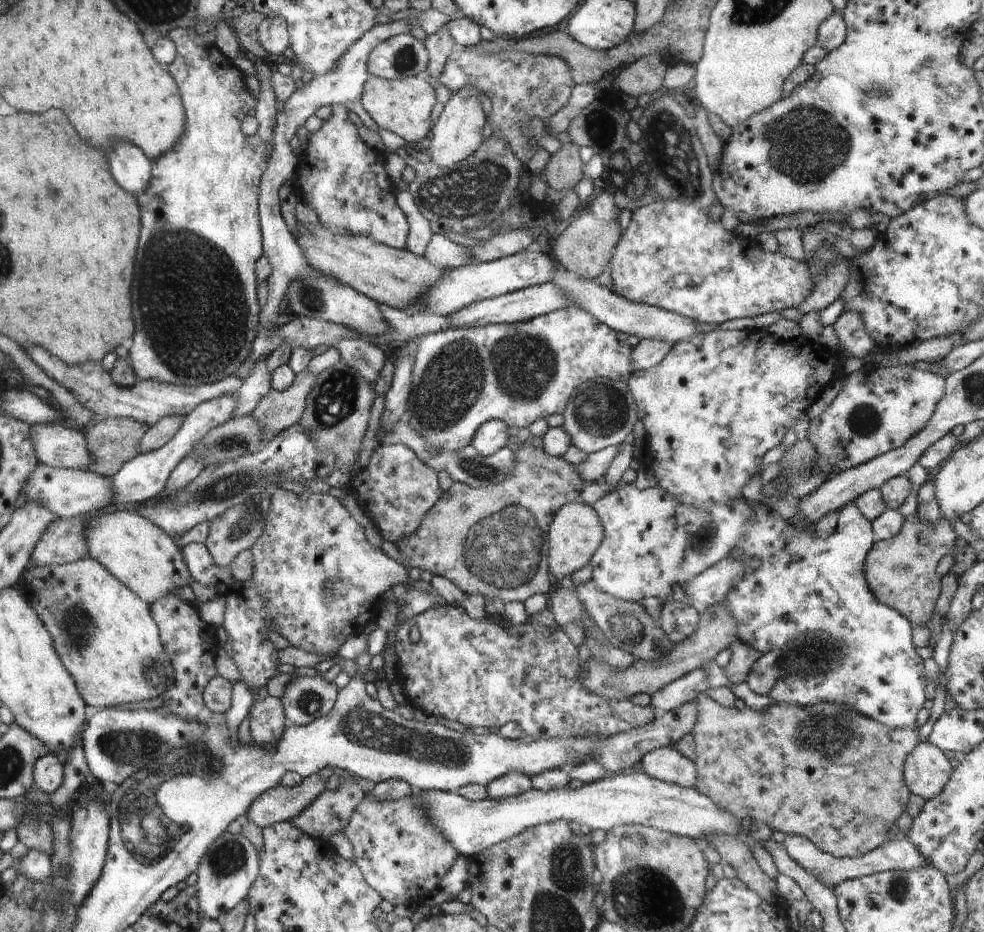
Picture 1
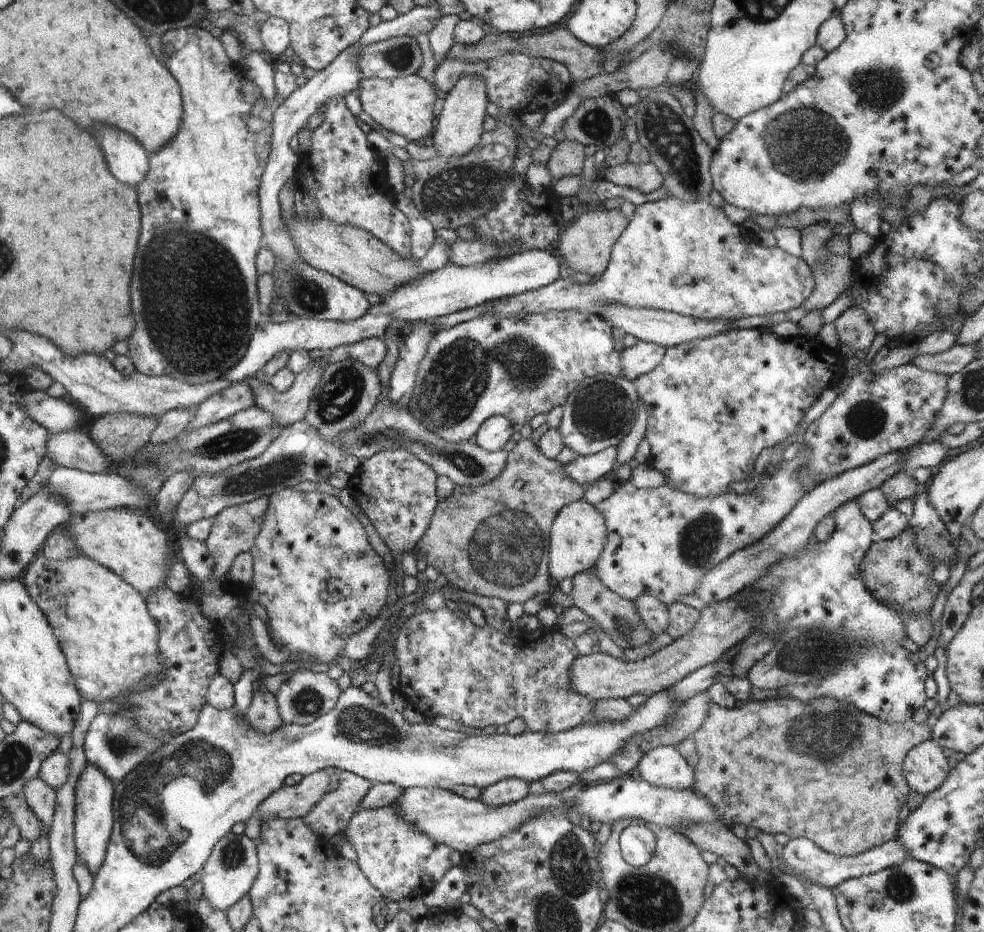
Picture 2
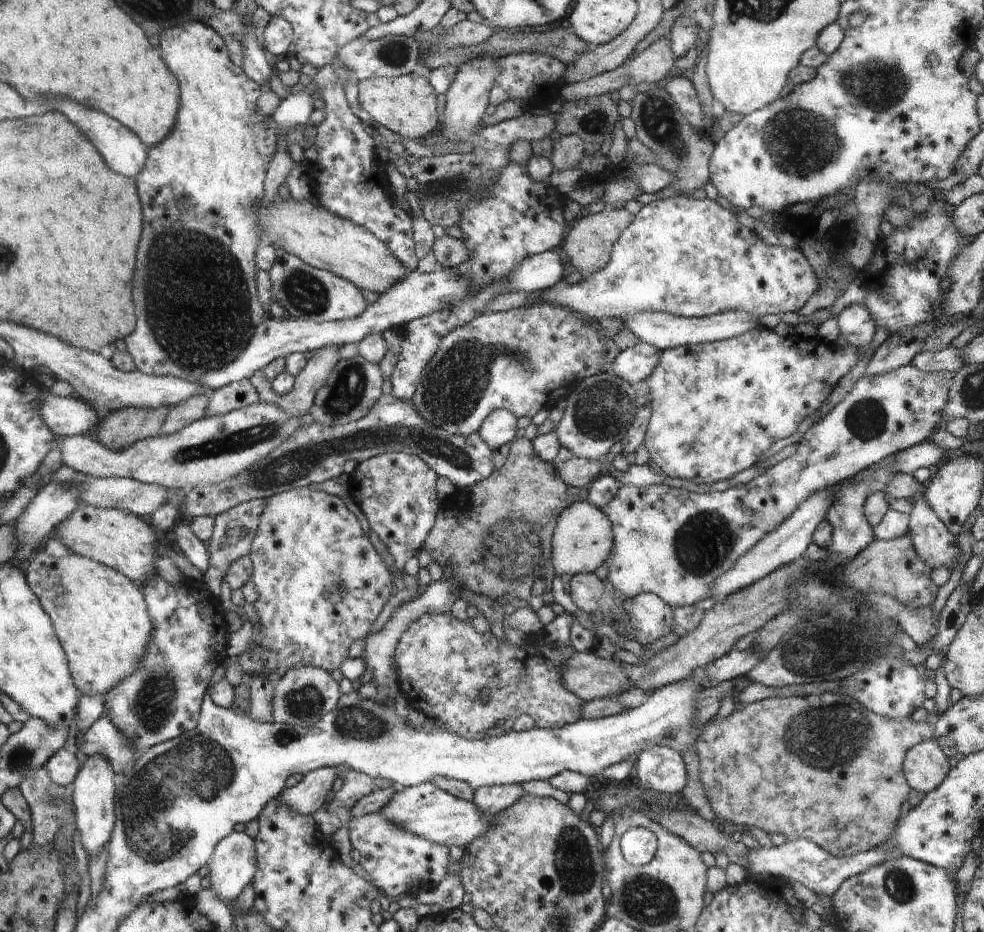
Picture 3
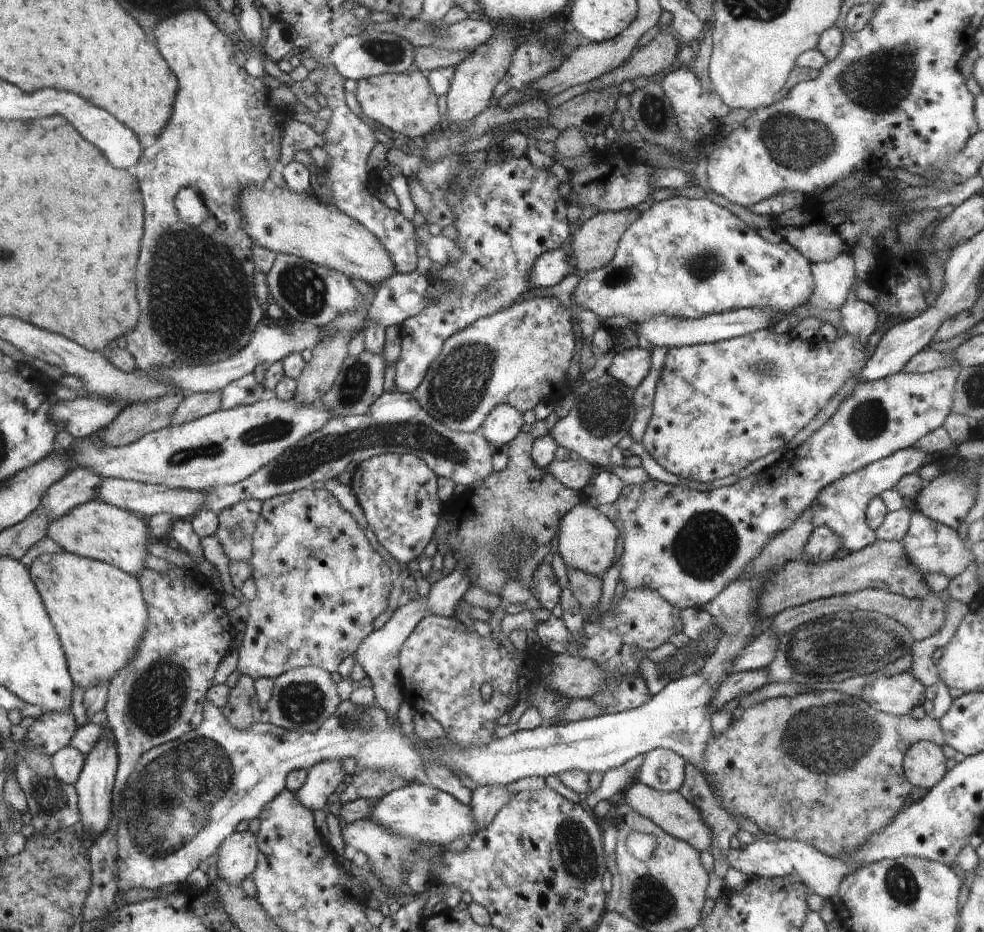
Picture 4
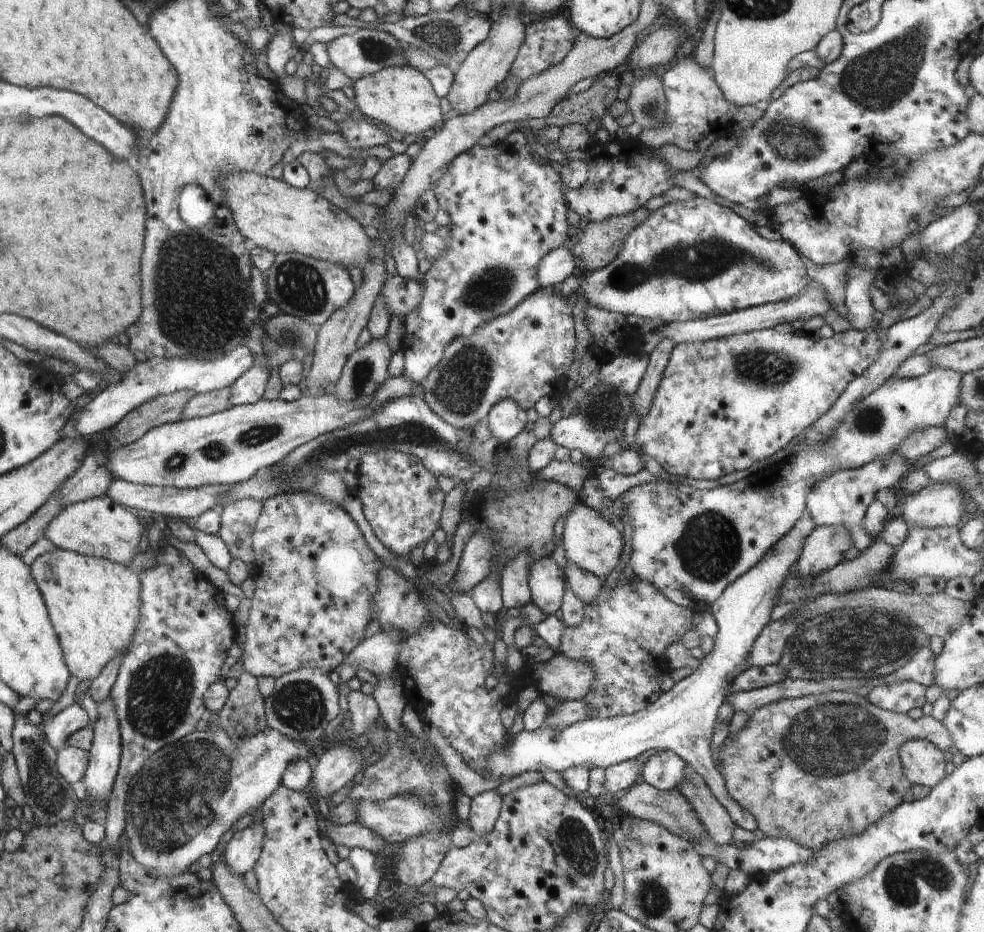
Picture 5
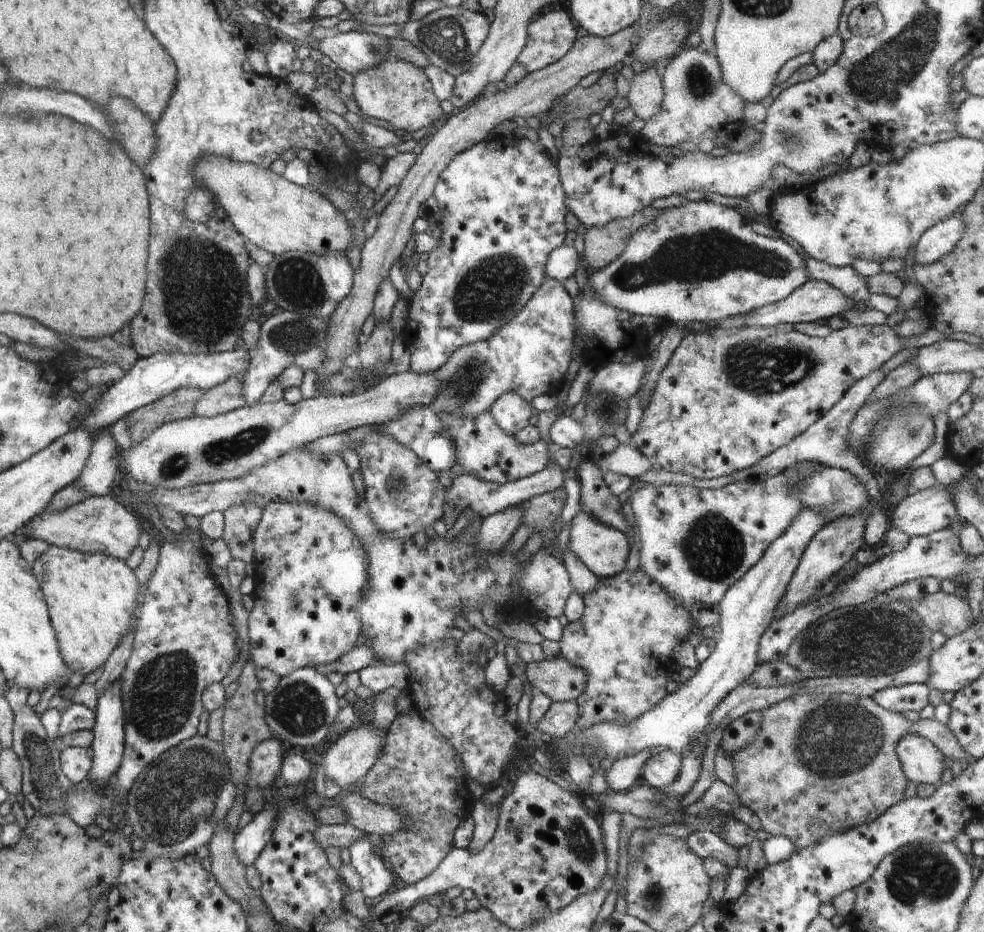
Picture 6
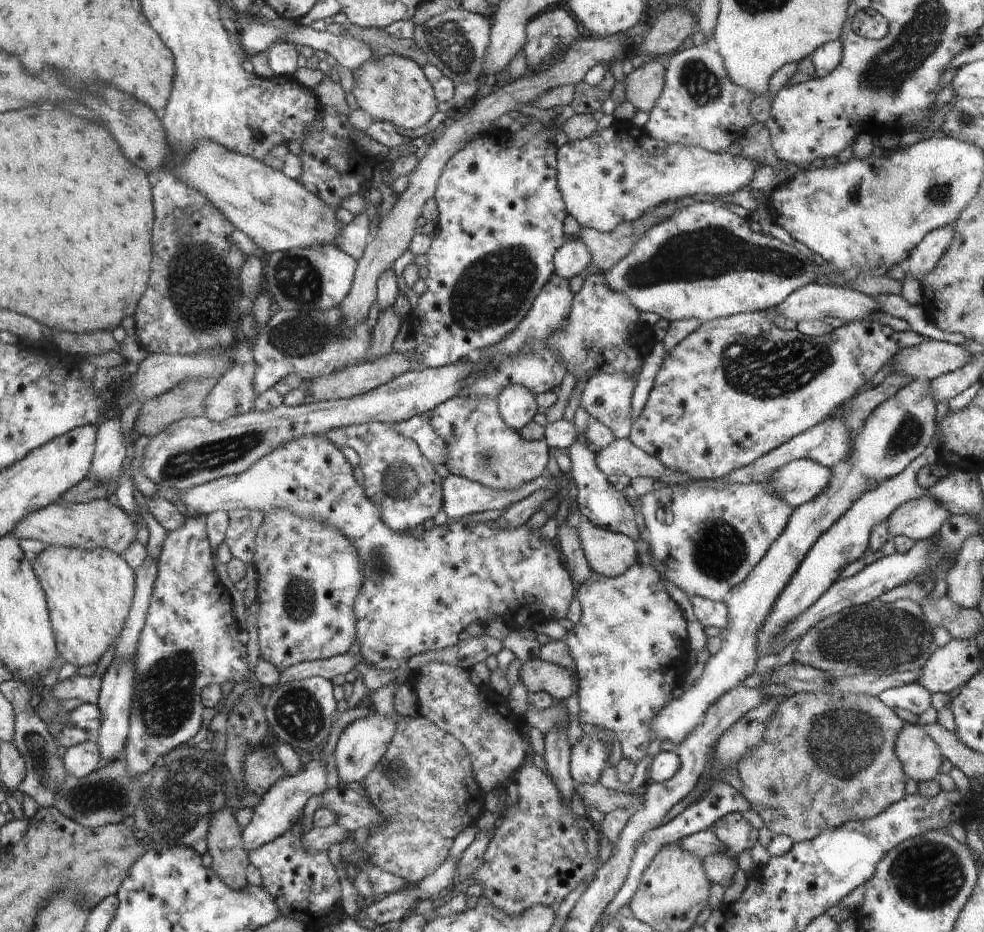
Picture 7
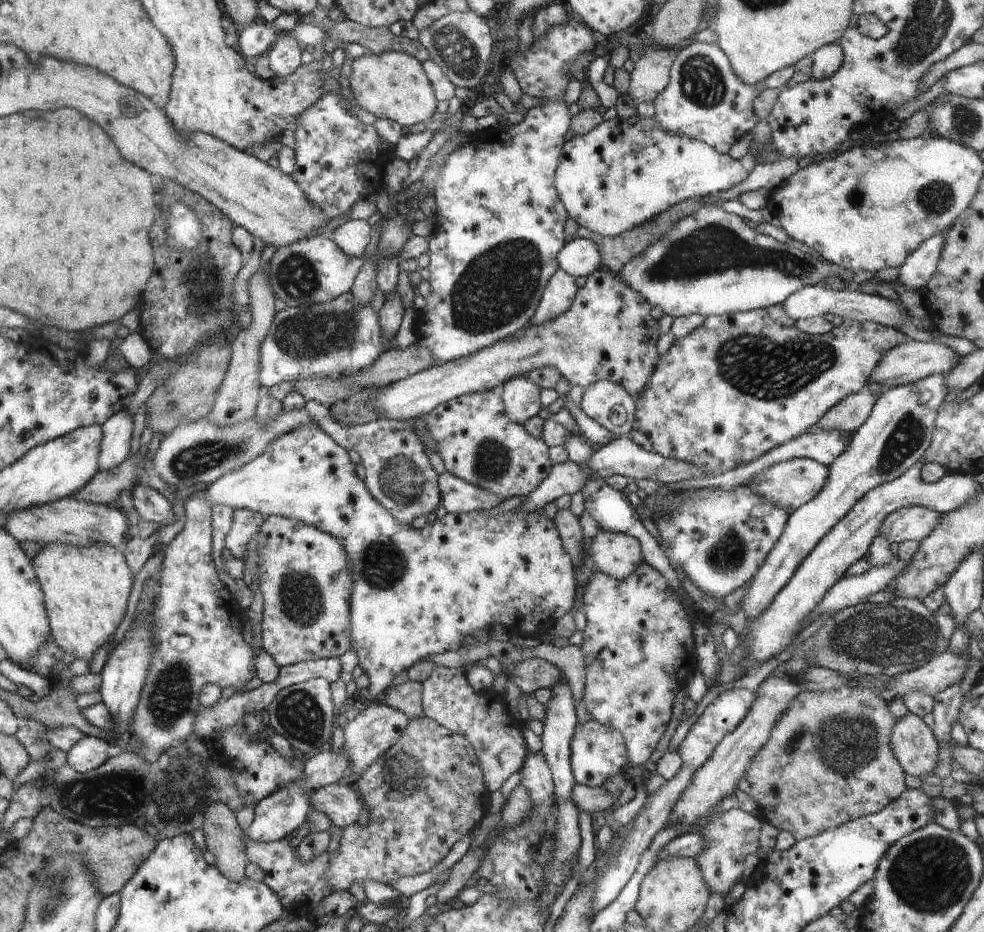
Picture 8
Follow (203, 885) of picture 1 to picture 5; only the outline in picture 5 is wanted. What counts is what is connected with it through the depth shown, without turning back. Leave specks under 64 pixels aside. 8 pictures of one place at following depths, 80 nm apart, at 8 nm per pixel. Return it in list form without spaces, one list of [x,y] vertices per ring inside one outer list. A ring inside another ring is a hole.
[[[256,821],[247,828],[236,831],[224,850],[225,865],[233,872],[243,876],[255,868],[256,861],[262,856],[265,826]]]

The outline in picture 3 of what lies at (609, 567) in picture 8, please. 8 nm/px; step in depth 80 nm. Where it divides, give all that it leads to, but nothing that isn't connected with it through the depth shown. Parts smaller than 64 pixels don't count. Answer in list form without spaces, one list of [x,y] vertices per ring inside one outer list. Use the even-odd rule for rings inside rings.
[[[574,502],[562,510],[552,536],[552,564],[554,572],[565,579],[578,573],[596,572],[600,564],[612,553],[614,535],[611,522],[603,512],[592,503]]]

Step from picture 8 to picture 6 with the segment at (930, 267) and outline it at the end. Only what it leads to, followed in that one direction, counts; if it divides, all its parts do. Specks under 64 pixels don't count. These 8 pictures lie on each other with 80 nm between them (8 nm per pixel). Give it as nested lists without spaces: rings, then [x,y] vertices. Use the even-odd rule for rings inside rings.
[[[961,210],[956,211],[946,220],[938,222],[932,228],[928,228],[916,244],[914,263],[929,266],[939,262],[956,248],[956,244],[960,242],[962,234],[964,234],[964,228],[966,228],[966,224],[962,219]]]

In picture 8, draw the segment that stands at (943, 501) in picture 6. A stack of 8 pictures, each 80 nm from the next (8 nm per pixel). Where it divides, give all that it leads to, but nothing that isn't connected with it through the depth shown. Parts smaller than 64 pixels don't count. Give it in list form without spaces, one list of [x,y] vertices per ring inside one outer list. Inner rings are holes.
[[[923,506],[902,507],[891,512],[880,525],[879,532],[891,543],[921,543],[938,524],[940,513]]]

